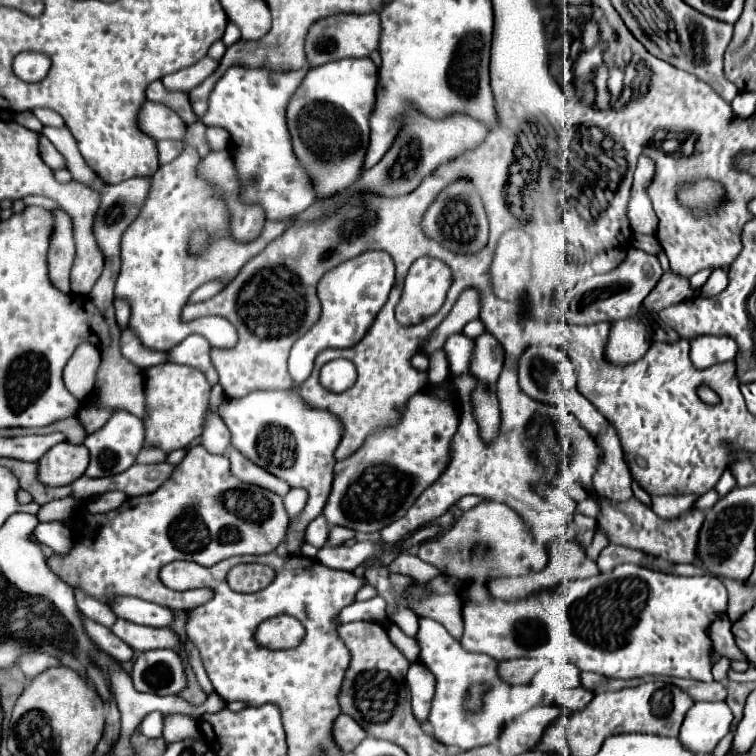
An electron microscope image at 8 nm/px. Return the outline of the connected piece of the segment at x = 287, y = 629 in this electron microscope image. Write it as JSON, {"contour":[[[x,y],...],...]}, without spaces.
{"contour":[[[276,616],[258,626],[256,640],[270,650],[284,650],[296,647],[304,638],[304,626],[292,616]]]}

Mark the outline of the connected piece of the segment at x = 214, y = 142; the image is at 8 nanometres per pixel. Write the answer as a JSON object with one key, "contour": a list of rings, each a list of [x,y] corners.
{"contour":[[[220,126],[208,128],[206,136],[208,136],[208,142],[210,142],[212,150],[224,150],[228,146],[228,142],[230,142],[230,138],[228,138],[230,134],[226,134],[226,130],[222,130]]]}

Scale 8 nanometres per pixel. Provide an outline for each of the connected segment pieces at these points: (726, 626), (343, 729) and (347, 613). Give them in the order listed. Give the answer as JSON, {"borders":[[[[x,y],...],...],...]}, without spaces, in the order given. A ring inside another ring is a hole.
{"borders":[[[[722,618],[722,620],[716,620],[712,622],[710,626],[710,638],[714,642],[714,650],[722,656],[728,656],[732,660],[742,660],[746,662],[746,656],[742,656],[738,652],[738,646],[732,638],[732,632],[730,632],[730,620],[728,618]]],[[[342,716],[334,722],[332,734],[336,744],[342,748],[342,752],[354,750],[354,746],[358,746],[368,736],[366,730],[358,722],[354,722],[354,718],[342,718]]],[[[376,596],[372,600],[366,602],[354,602],[350,606],[346,606],[338,620],[340,622],[352,622],[352,620],[370,620],[370,622],[378,622],[384,624],[388,616],[386,612],[387,604],[382,596]]]]}

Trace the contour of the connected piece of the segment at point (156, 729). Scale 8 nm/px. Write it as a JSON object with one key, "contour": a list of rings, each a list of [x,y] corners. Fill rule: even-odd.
{"contour":[[[158,712],[148,714],[148,718],[140,722],[138,732],[142,732],[148,738],[160,738],[162,736],[162,714]]]}

